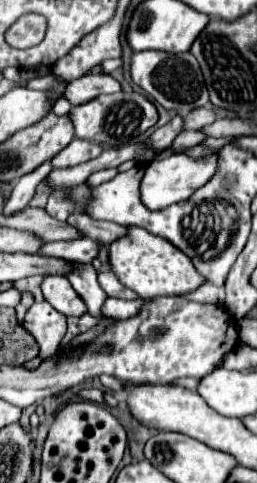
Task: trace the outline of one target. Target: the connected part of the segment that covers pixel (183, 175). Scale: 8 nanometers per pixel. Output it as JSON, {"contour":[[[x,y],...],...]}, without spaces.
{"contour":[[[171,154],[163,160],[149,162],[141,180],[141,198],[149,210],[163,210],[175,202],[187,200],[199,186],[207,184],[215,170],[219,170],[219,154],[209,154],[203,158],[189,158],[189,154]]]}

